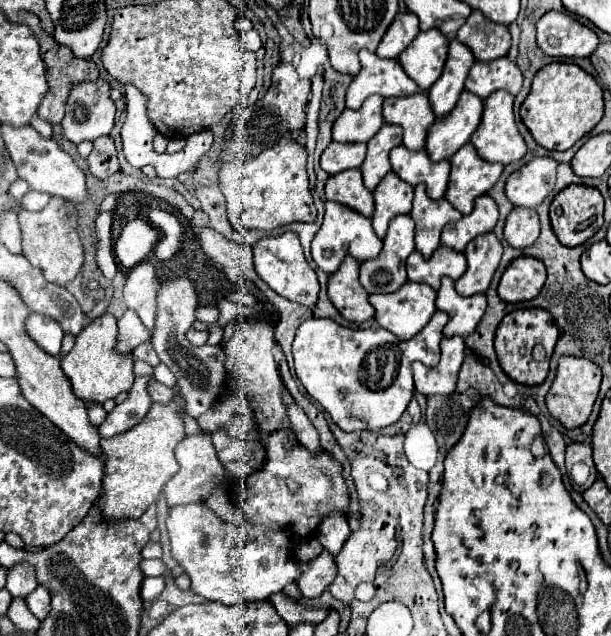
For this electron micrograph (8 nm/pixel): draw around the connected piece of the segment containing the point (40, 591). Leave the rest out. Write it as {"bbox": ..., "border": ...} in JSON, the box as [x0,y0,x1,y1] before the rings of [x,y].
{"bbox":[27,584,51,620],"border":[[[43,584],[37,586],[27,596],[27,606],[39,620],[45,620],[45,616],[49,614],[49,604],[51,604],[51,594],[49,594],[49,590]]]}

